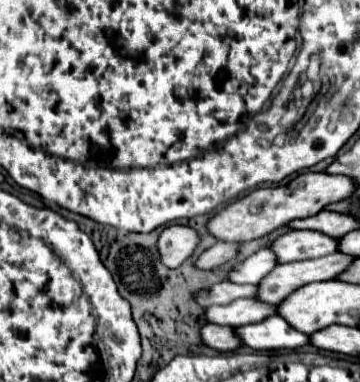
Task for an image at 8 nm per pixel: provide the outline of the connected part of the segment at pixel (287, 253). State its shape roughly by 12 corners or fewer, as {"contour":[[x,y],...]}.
{"contour":[[290,230],[270,244],[276,262],[320,258],[338,240]]}

